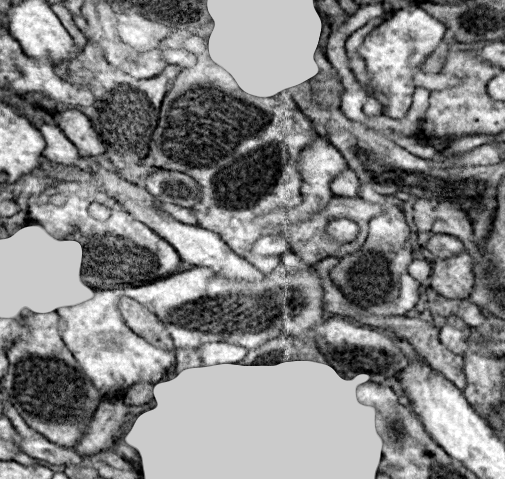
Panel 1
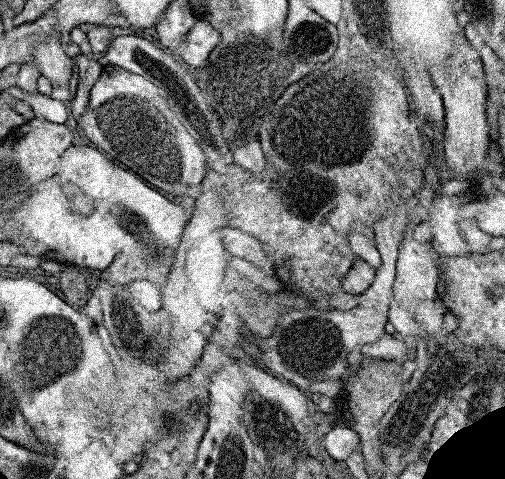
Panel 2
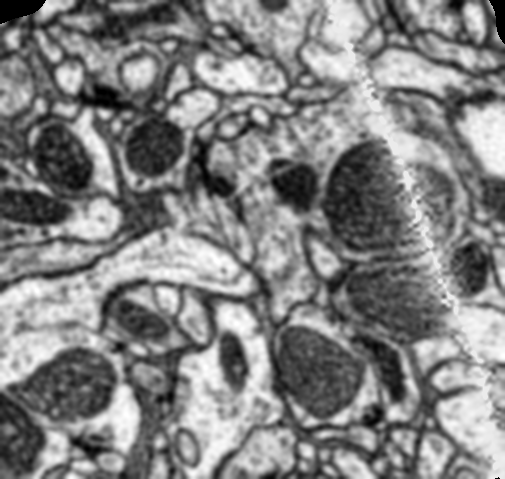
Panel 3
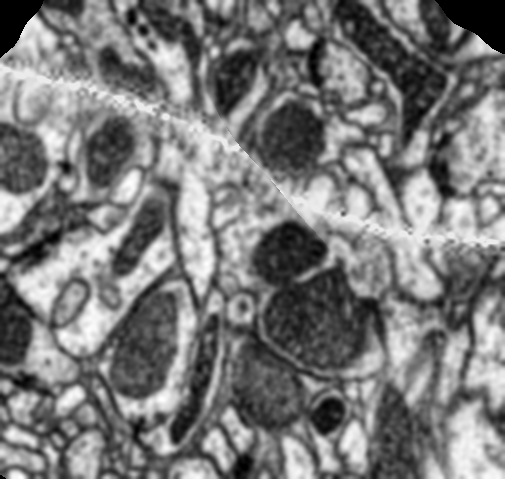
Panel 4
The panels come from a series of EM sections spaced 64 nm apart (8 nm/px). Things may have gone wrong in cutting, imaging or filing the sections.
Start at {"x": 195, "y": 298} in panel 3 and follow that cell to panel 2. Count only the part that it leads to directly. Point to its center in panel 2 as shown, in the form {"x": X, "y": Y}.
{"x": 128, "y": 269}

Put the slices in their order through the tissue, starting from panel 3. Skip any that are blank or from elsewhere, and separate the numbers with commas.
3, 2, 4, 1

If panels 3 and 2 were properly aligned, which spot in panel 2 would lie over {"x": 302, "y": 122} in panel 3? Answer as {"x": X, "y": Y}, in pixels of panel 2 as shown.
{"x": 374, "y": 216}

